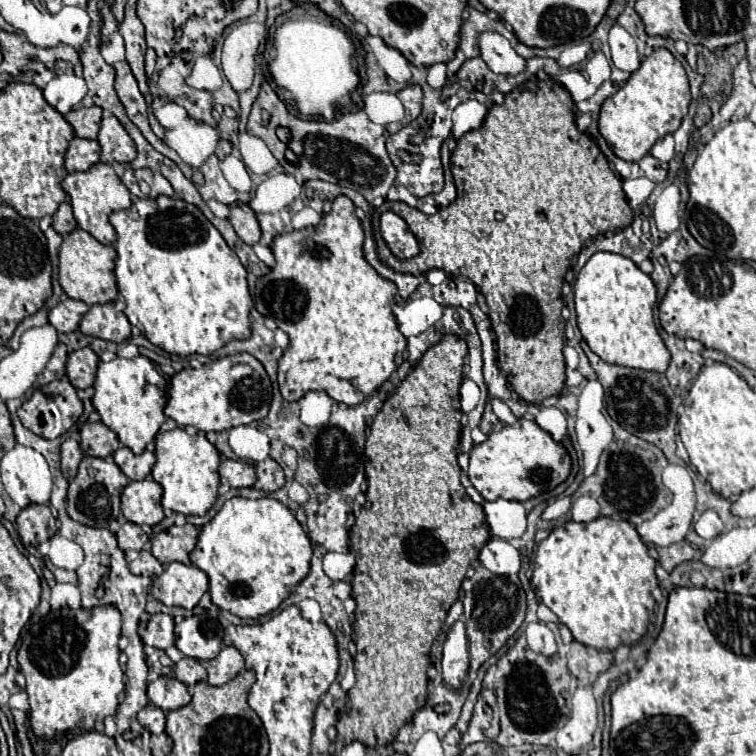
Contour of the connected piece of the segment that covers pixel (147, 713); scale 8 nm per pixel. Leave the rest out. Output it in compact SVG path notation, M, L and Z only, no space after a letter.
M149 703L145 709L139 711L137 721L145 729L149 729L151 733L155 733L155 735L161 735L165 731L165 713L159 707L155 707L153 703Z

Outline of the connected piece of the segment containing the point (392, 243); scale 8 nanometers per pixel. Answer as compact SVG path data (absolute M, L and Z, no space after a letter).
M387 211L381 215L381 235L397 259L407 261L419 255L417 239L407 229L407 223L393 211Z

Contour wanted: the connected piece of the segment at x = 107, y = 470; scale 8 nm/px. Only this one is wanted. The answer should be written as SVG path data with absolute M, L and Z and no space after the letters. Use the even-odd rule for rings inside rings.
M83 457L79 465L79 473L73 481L69 481L69 493L67 493L67 515L87 527L109 527L111 521L115 521L121 513L121 493L129 479L121 473L121 469L111 459L99 459L99 457ZM89 469L95 469L95 475L89 475Z

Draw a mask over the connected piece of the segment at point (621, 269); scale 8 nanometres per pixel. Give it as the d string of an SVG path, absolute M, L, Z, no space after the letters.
M595 253L575 281L575 309L579 331L589 349L611 365L665 373L669 351L655 327L653 307L657 289L631 259L617 253Z

